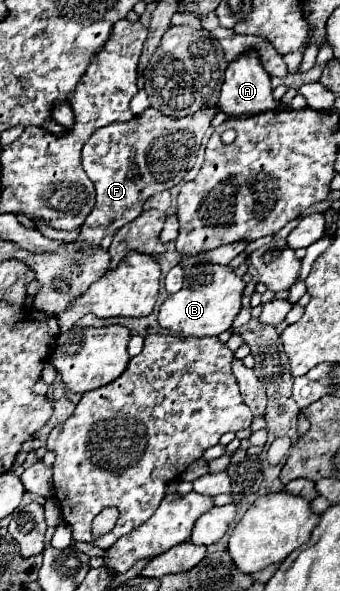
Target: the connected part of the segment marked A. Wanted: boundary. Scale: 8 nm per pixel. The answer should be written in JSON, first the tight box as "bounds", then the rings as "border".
{"bounds":[218,50,276,116],"border":[[[246,50],[240,56],[236,56],[232,62],[228,62],[218,106],[228,116],[236,116],[236,114],[258,114],[258,112],[266,112],[266,110],[276,108],[276,100],[272,98],[270,76],[266,74],[264,66],[260,64],[260,54],[256,50]]]}

